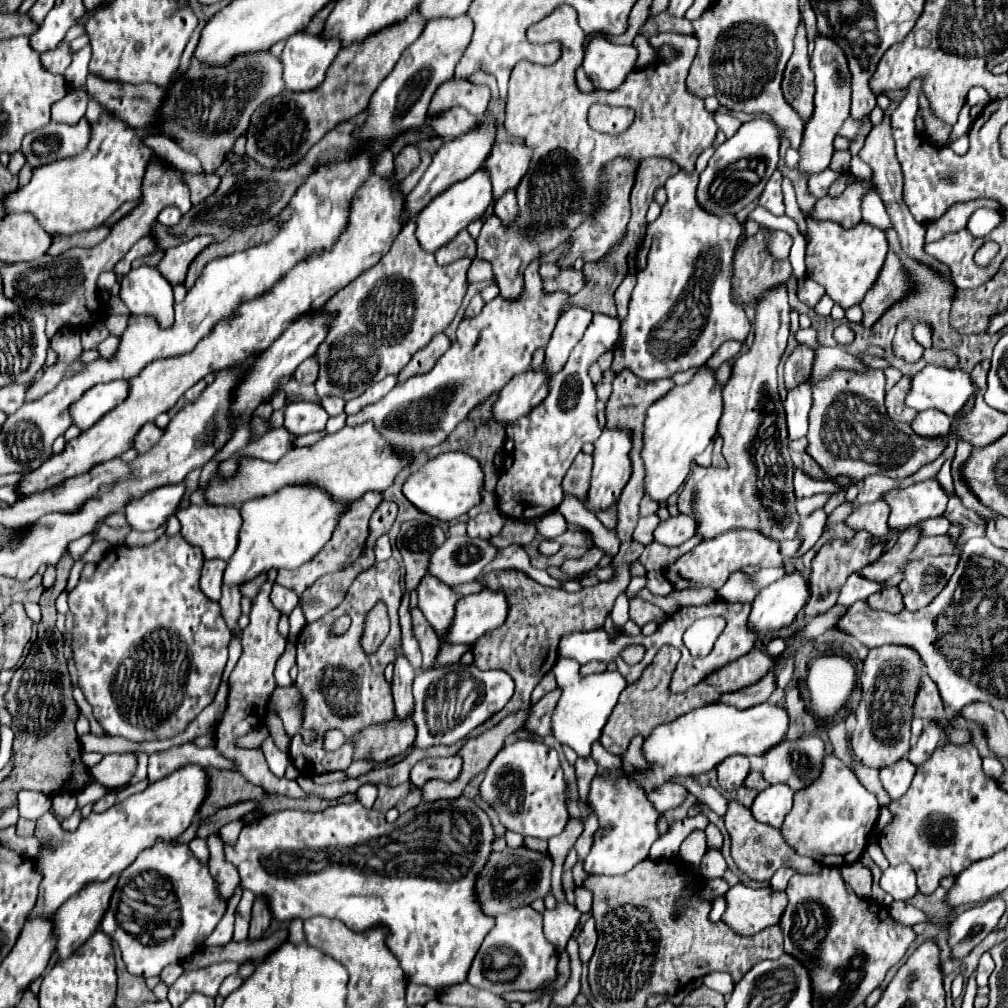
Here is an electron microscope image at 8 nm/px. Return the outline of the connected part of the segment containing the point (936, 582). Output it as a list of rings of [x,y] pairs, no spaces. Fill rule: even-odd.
[[[951,554],[951,556],[939,556],[935,566],[907,566],[905,580],[899,584],[905,608],[917,612],[929,606],[933,598],[949,582],[957,562],[959,556]]]

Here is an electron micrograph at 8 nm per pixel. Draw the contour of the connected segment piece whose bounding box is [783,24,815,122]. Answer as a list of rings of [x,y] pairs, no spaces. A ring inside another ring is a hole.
[[[801,24],[795,36],[795,50],[791,60],[785,68],[783,78],[783,94],[787,102],[799,112],[799,116],[807,122],[813,114],[813,74],[809,68],[809,56],[807,56],[807,38],[805,38],[805,26]]]

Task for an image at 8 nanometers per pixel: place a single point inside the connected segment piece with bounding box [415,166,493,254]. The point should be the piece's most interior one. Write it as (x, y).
(455, 208)

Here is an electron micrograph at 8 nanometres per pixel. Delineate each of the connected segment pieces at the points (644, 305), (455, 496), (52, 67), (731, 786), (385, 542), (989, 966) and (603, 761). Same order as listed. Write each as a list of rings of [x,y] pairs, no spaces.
[[[680,170],[665,184],[669,200],[663,206],[661,216],[647,226],[647,236],[637,252],[637,284],[629,300],[629,314],[621,320],[621,340],[613,346],[611,370],[615,374],[627,368],[647,382],[669,378],[675,372],[685,372],[693,366],[705,364],[727,340],[745,342],[751,330],[747,314],[731,302],[731,262],[743,226],[735,216],[713,216],[699,210],[695,202],[698,183],[697,171],[688,173]]]
[[[445,452],[427,460],[417,470],[411,472],[407,482],[403,484],[403,496],[417,510],[429,514],[431,518],[449,522],[461,514],[467,514],[469,508],[481,502],[481,488],[483,488],[483,470],[479,462],[465,452]]]
[[[65,42],[59,46],[59,50],[53,50],[51,54],[41,54],[41,66],[51,74],[65,74],[69,64],[71,64],[71,50]]]
[[[739,756],[727,758],[727,762],[721,762],[717,766],[717,772],[719,772],[719,786],[723,790],[727,792],[737,790],[749,774],[749,758],[739,758]]]
[[[381,536],[375,544],[375,560],[387,560],[391,558],[391,544],[389,544],[389,538],[387,536]]]
[[[983,954],[977,968],[977,986],[987,986],[991,972],[993,972],[993,958],[989,954]]]
[[[595,742],[593,752],[591,752],[591,758],[597,762],[599,768],[617,768],[617,766],[621,766],[621,758],[617,758],[615,754],[603,750],[599,742]]]

